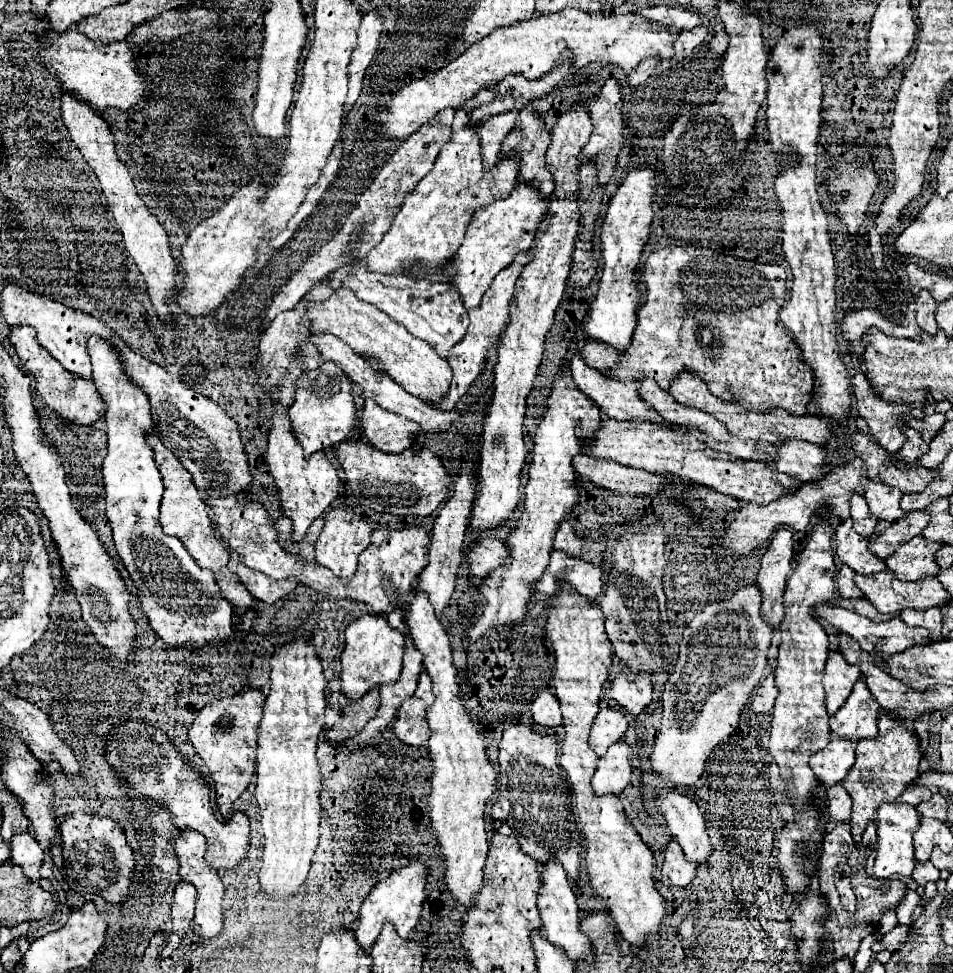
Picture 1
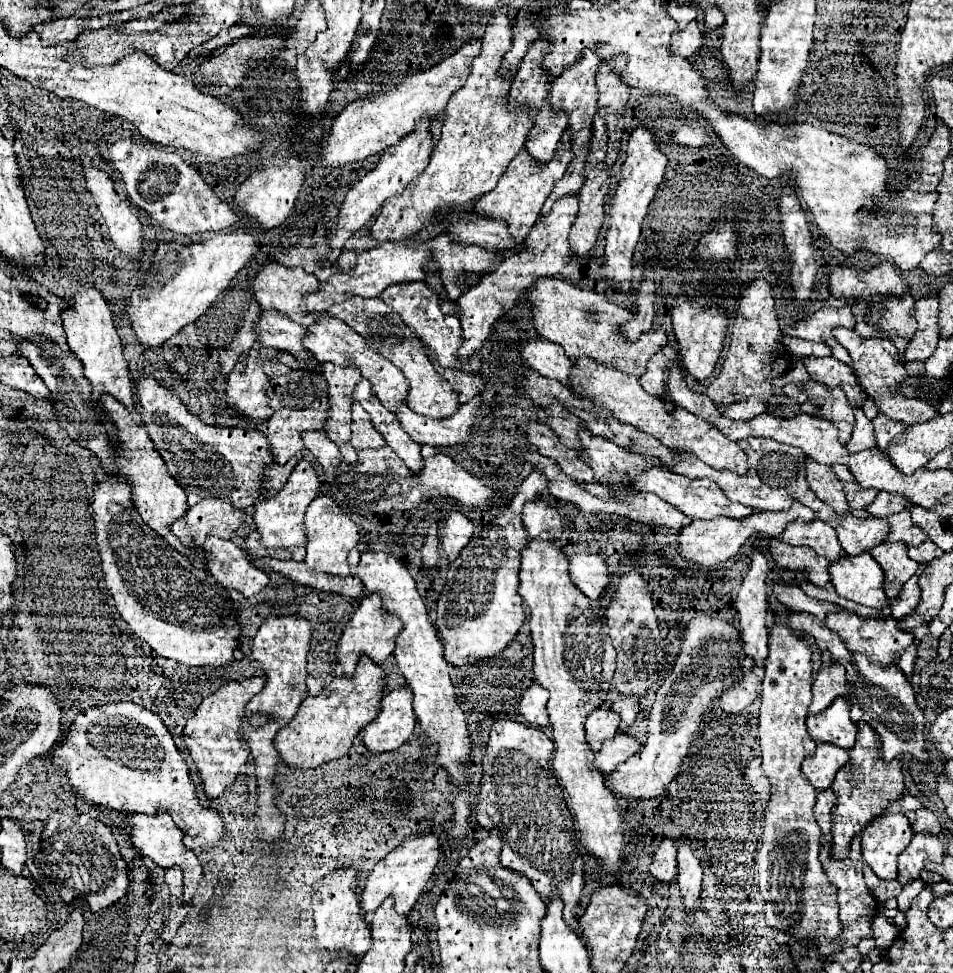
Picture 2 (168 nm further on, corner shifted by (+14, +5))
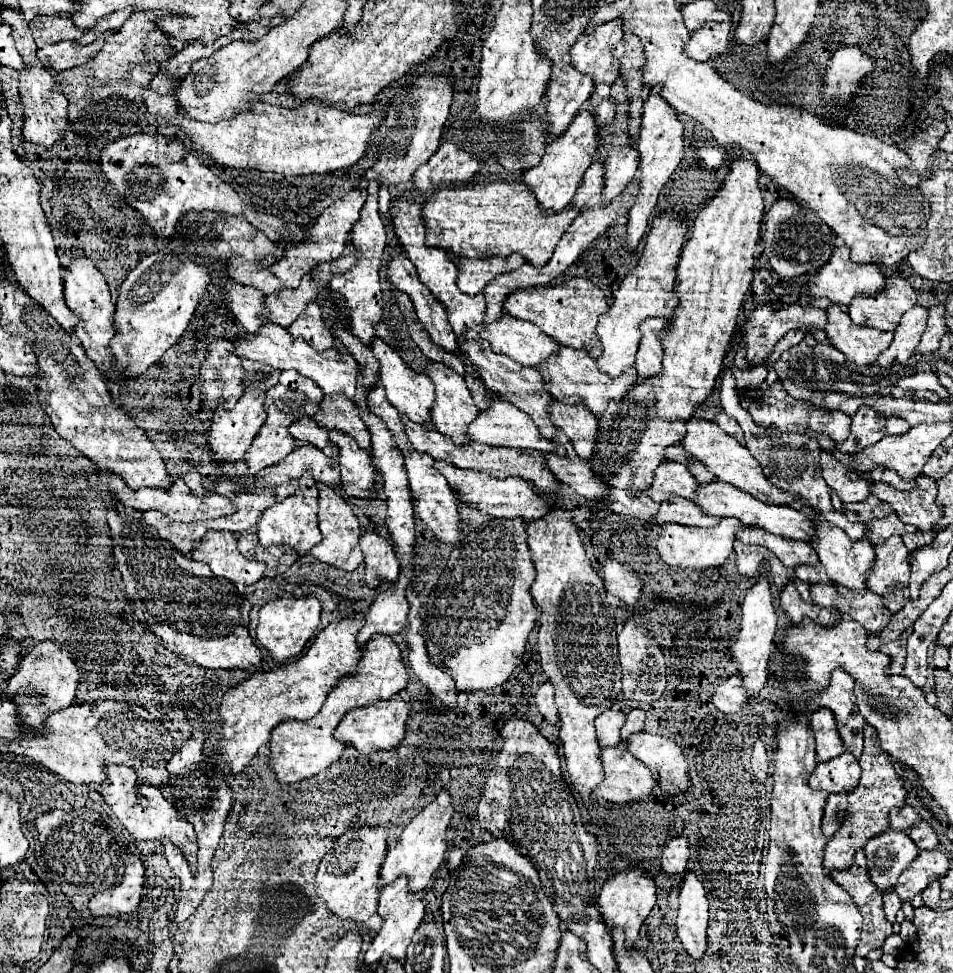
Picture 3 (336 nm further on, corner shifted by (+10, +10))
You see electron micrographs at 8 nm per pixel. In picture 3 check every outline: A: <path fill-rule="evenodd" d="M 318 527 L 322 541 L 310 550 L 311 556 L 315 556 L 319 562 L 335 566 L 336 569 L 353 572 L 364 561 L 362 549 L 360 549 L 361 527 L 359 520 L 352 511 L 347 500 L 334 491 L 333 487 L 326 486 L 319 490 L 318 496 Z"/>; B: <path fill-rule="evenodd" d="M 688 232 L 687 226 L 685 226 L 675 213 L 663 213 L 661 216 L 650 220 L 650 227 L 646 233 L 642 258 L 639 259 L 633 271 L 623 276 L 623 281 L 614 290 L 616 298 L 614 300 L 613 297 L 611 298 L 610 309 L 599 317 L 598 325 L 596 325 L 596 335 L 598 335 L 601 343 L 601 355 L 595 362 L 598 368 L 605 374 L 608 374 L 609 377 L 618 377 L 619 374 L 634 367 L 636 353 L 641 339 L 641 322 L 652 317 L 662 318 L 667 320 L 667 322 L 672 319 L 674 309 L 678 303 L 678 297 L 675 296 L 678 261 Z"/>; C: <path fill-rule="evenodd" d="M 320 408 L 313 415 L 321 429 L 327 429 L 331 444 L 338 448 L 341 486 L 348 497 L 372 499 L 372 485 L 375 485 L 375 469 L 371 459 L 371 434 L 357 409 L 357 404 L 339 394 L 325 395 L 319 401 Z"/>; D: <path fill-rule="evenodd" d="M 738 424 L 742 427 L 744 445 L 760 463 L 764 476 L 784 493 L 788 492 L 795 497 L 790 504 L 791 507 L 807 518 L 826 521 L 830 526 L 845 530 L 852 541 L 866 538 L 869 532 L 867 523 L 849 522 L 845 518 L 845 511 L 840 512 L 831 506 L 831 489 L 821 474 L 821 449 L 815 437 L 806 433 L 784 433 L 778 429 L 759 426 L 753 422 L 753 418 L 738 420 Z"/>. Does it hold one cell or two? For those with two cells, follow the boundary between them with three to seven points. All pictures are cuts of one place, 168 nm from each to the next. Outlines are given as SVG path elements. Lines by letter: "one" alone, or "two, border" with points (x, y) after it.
A: one
B: one
C: two, border (327, 431), (330, 428), (340, 430), (346, 433), (360, 447), (369, 450)
D: one

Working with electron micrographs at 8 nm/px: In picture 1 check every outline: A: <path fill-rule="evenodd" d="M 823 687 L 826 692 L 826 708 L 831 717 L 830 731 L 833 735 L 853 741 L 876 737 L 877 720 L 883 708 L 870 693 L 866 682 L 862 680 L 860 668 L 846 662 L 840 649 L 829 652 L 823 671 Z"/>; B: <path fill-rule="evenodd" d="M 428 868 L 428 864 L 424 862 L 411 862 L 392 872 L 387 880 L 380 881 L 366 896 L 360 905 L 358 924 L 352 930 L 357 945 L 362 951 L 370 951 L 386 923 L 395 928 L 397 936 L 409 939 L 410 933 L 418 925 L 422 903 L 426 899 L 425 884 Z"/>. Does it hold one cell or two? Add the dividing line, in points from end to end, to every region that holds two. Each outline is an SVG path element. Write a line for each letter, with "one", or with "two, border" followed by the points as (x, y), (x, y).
A: two, border (861, 680), (859, 679), (853, 685), (845, 701), (830, 716)
B: one

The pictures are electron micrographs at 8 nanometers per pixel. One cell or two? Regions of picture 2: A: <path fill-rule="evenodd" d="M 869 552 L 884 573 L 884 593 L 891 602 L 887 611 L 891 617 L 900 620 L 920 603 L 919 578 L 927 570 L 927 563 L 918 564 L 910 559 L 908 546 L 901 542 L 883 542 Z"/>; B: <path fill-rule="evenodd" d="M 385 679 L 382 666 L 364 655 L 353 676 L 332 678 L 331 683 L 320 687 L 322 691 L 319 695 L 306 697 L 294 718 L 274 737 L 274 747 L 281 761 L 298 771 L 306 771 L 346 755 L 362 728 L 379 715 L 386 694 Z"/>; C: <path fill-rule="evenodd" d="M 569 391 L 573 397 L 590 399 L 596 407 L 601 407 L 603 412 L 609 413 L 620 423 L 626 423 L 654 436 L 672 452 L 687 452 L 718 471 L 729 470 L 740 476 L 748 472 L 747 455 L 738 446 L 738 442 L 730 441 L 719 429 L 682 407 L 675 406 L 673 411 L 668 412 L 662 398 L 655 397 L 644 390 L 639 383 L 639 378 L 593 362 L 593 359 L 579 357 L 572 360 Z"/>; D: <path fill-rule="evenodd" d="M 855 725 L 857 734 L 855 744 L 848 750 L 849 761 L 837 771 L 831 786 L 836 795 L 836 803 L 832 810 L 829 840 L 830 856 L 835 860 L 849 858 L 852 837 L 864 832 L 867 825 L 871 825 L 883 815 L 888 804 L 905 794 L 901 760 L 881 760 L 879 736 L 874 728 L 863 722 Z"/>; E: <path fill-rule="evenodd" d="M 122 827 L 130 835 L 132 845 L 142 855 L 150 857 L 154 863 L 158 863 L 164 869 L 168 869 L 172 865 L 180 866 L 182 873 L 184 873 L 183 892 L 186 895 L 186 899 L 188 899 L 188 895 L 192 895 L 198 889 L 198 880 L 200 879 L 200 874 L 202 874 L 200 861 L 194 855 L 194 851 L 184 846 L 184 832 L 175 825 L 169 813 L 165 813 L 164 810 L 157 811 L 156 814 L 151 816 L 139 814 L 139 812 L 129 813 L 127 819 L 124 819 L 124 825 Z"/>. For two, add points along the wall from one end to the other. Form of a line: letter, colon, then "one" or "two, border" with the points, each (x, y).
A: two, border (919, 564), (915, 572), (901, 586), (897, 596), (890, 601)
B: one
C: one
D: one
E: one

